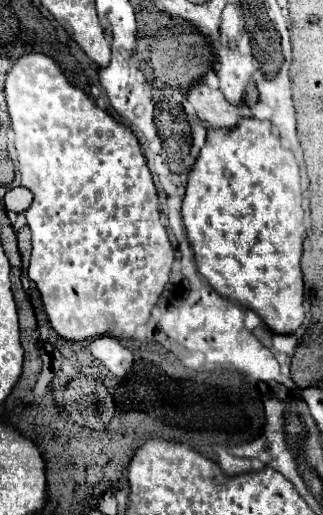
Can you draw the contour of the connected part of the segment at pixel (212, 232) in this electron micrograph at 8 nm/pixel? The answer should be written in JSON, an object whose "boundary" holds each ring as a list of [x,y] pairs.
{"boundary":[[[244,118],[236,128],[208,128],[206,146],[188,174],[182,220],[190,238],[198,272],[210,286],[234,302],[254,310],[276,334],[294,332],[304,320],[304,284],[300,270],[304,240],[304,210],[296,158],[280,144],[270,122]]]}

